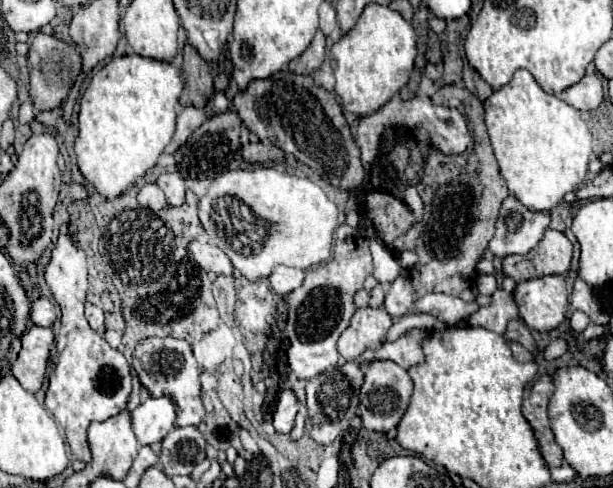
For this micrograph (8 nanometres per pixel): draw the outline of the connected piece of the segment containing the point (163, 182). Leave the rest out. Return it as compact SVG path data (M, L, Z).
M169 173L169 175L161 175L157 179L157 185L165 191L167 201L173 207L179 207L185 203L185 193L187 193L187 185L185 179L179 177L179 173Z

